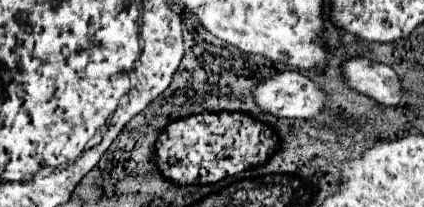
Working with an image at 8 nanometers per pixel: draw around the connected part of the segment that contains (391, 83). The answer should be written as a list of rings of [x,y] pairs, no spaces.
[[[351,58],[343,64],[343,74],[351,88],[385,106],[397,106],[403,90],[399,76],[391,66],[371,62],[367,58]]]

